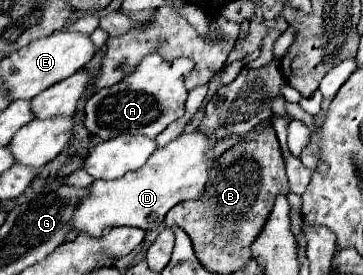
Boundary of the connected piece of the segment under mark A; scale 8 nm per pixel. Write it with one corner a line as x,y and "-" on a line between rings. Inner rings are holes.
150,54
136,66
130,76
126,76
112,88
98,90
96,96
88,98
84,126
100,140
110,140
120,134
144,134
148,138
156,138
168,124
184,116
188,98
184,78
192,68
192,60
164,60
160,54

